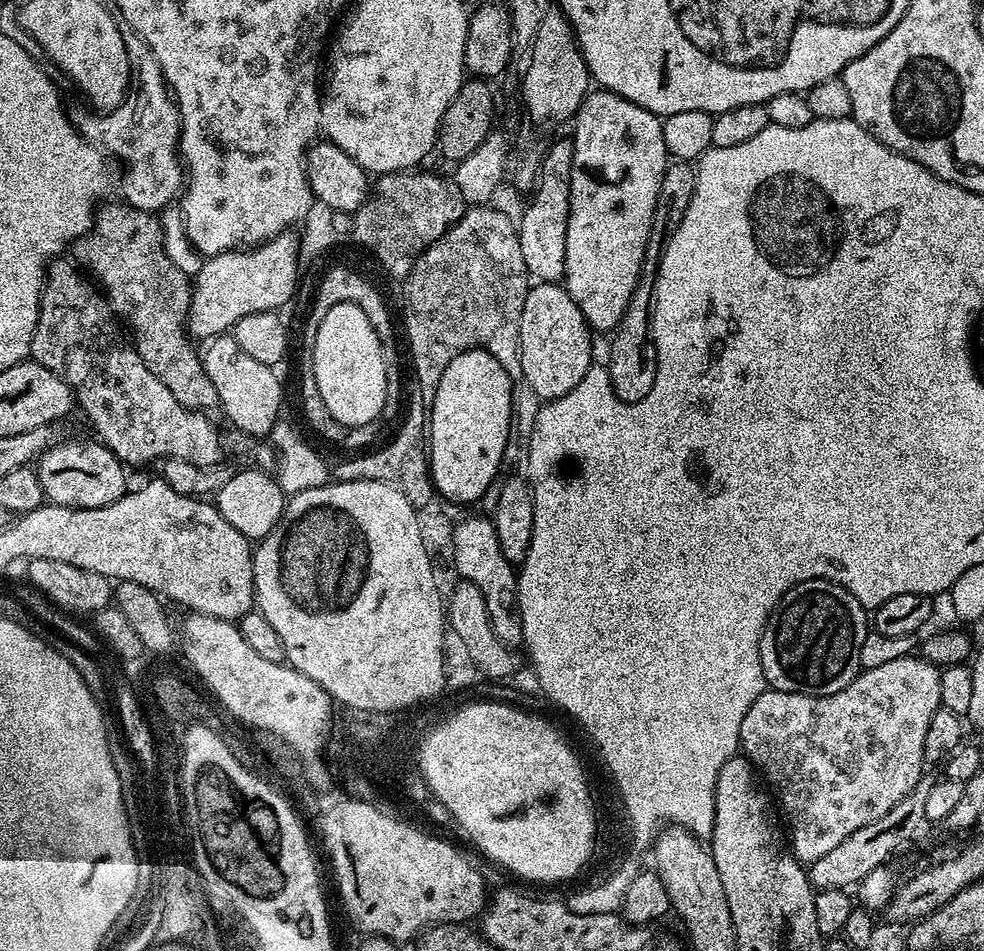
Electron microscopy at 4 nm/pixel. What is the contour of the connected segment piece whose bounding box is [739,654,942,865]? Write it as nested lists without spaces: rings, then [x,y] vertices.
[[[909,654],[898,658],[894,662],[885,662],[883,666],[865,668],[854,677],[842,690],[834,694],[825,696],[807,696],[804,692],[778,692],[766,690],[746,710],[746,718],[742,718],[740,727],[739,751],[743,753],[749,764],[761,777],[768,779],[767,787],[776,791],[776,800],[780,803],[780,808],[784,811],[784,820],[788,823],[786,830],[786,840],[790,845],[790,852],[798,861],[805,865],[810,865],[822,854],[829,850],[834,850],[842,838],[846,838],[854,830],[876,820],[884,812],[890,811],[903,796],[909,795],[917,787],[916,782],[920,778],[920,770],[926,765],[926,753],[924,750],[924,738],[928,733],[928,726],[932,715],[942,707],[940,702],[940,674],[941,669],[926,659],[917,658]]]

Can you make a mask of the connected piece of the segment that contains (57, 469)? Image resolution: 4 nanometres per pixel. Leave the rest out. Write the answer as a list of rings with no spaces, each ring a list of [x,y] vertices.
[[[95,439],[57,442],[41,453],[34,464],[36,478],[44,491],[45,501],[67,508],[97,508],[106,506],[126,491],[125,465],[109,448]]]

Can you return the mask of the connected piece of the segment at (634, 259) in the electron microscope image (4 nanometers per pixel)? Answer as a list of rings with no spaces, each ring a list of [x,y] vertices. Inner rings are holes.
[[[603,90],[589,91],[577,109],[574,119],[571,121],[572,133],[572,169],[570,170],[570,198],[568,199],[568,221],[566,222],[566,266],[564,267],[563,286],[570,294],[570,298],[578,306],[578,310],[584,315],[584,321],[588,323],[589,329],[597,333],[611,333],[616,325],[620,323],[620,318],[625,309],[633,301],[632,291],[636,288],[636,283],[640,280],[640,262],[644,250],[648,246],[648,235],[652,232],[652,218],[658,214],[658,201],[660,199],[660,183],[664,177],[664,171],[668,169],[670,157],[666,150],[666,142],[662,142],[662,120],[655,116],[650,110],[630,102],[613,92]]]

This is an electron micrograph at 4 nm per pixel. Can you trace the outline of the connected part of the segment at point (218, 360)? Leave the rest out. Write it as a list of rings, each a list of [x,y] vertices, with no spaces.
[[[230,334],[217,336],[203,349],[206,378],[214,386],[220,403],[219,411],[236,427],[237,433],[249,438],[267,437],[280,416],[280,380],[267,364],[250,358]]]

